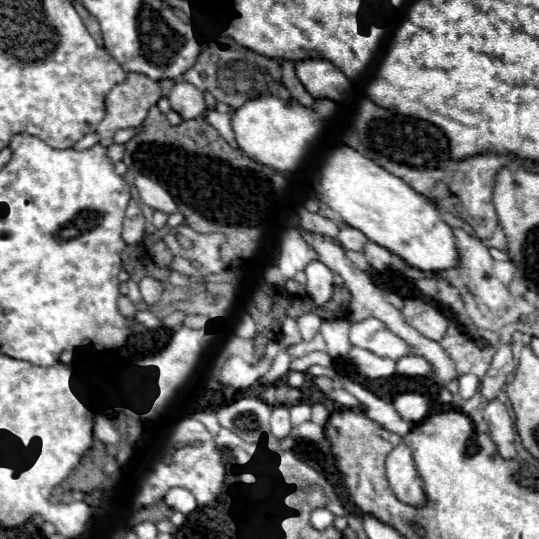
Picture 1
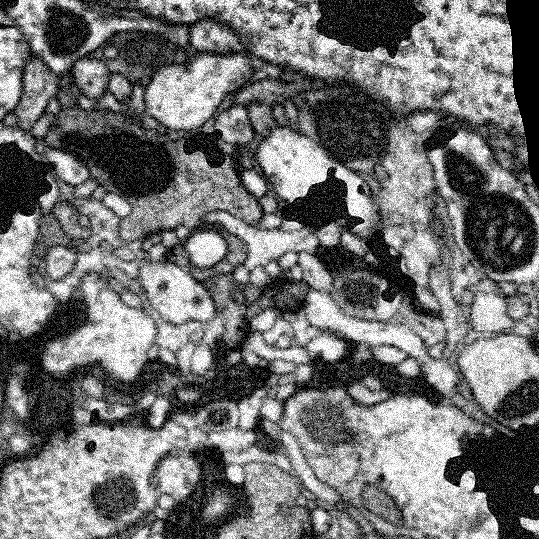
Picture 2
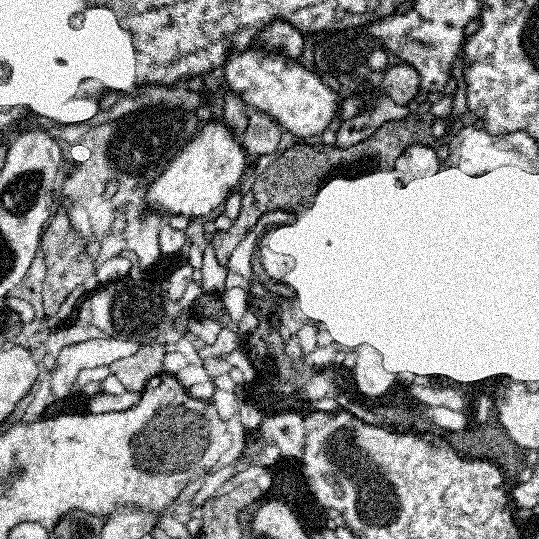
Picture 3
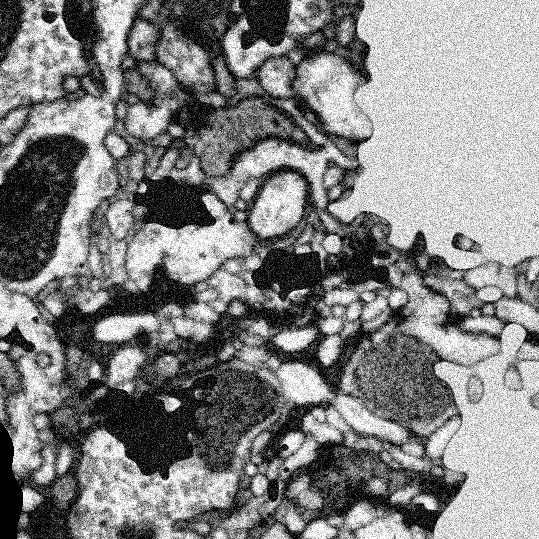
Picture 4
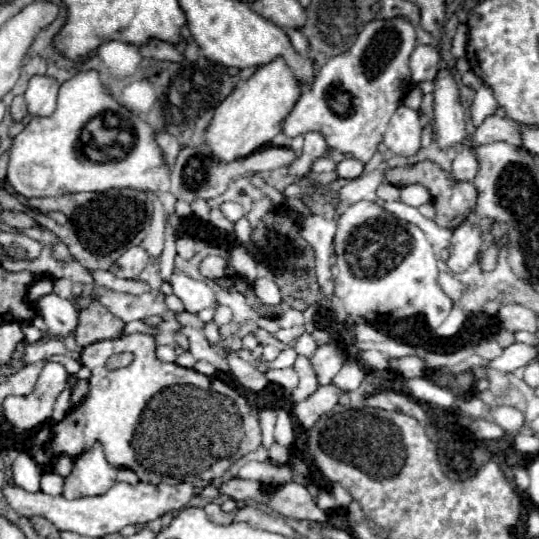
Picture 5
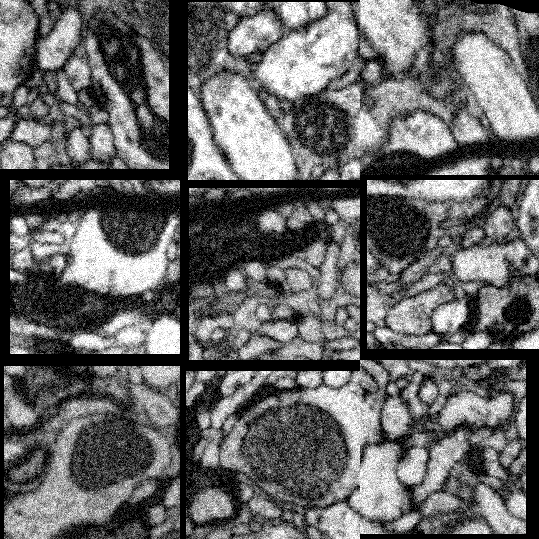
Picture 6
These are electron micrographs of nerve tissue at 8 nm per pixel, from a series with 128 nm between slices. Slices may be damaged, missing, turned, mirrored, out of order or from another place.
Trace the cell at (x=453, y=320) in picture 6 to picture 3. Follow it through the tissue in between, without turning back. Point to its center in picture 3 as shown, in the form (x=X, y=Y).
(x=96, y=352)

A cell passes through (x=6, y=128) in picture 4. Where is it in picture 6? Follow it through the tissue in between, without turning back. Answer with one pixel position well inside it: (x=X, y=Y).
(x=33, y=132)

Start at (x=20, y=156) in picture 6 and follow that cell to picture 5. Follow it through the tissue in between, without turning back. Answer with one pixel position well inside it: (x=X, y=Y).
(x=465, y=166)

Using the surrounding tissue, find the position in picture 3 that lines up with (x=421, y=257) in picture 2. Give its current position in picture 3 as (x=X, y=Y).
(x=72, y=276)

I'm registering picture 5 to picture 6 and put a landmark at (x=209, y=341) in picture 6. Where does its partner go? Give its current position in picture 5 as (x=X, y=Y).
(x=288, y=338)

